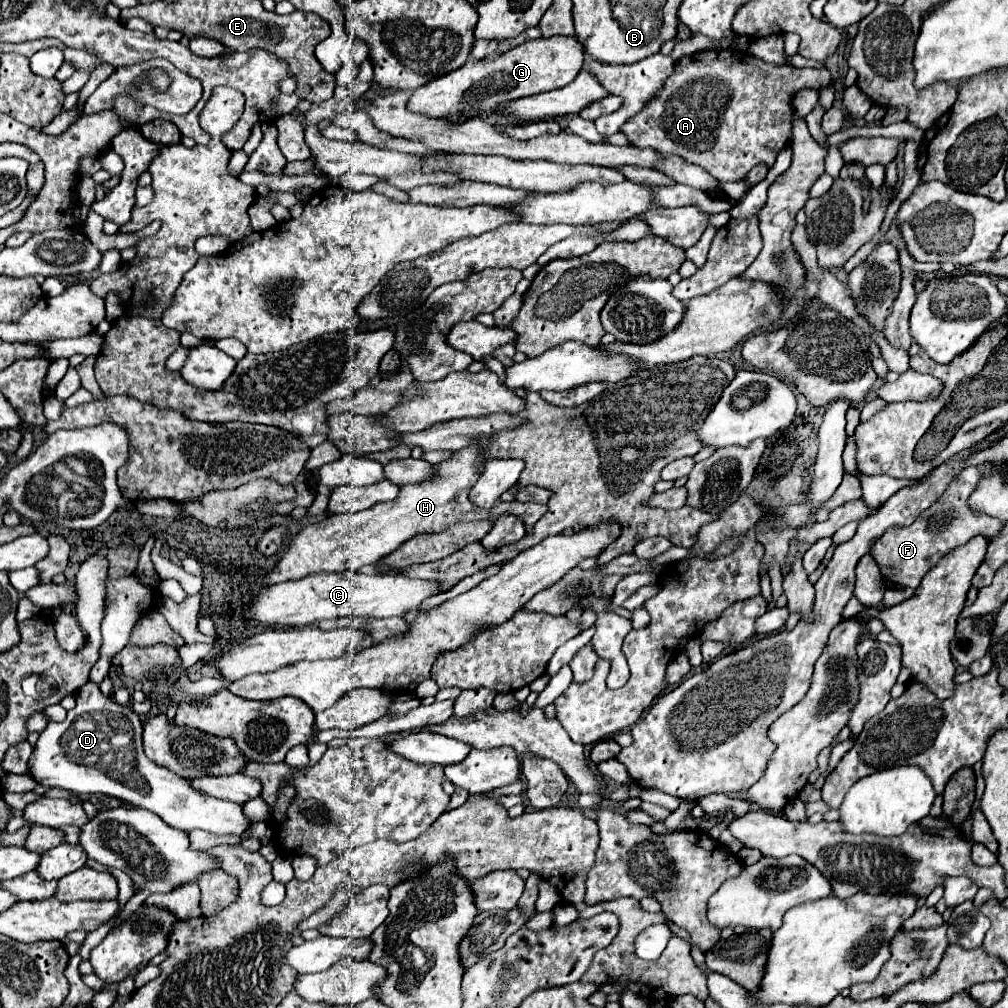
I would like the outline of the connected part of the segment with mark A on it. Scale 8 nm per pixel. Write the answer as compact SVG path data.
M703 50L691 56L683 56L675 64L673 76L665 80L665 88L645 104L639 116L631 116L621 132L631 146L653 148L663 154L677 154L691 164L705 168L713 178L721 182L741 180L755 164L765 162L773 166L777 154L791 142L791 88L821 88L831 82L827 68L791 68L773 66L747 52L739 50Z

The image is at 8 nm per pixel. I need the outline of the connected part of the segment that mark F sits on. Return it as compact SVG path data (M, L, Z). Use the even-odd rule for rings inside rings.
M985 464L975 466L975 468L965 468L963 472L959 472L959 476L955 480L949 482L949 486L941 494L941 498L931 508L921 512L921 516L911 526L887 528L885 536L881 536L871 548L871 556L875 558L875 562L877 562L885 580L889 580L893 584L899 584L899 586L917 588L921 578L949 550L953 550L959 544L969 542L977 534L985 534L991 540L1003 528L1001 520L989 518L989 516L977 516L967 506L967 496L973 492L973 488L977 486L977 482L985 474L985 470L987 470Z

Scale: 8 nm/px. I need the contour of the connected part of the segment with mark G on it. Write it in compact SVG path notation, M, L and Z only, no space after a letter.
M551 36L529 40L507 54L489 60L469 60L463 68L439 76L425 86L417 88L409 100L409 110L427 116L445 116L451 122L463 122L467 118L479 118L485 112L493 112L509 100L533 96L567 86L583 68L585 50L573 36Z

